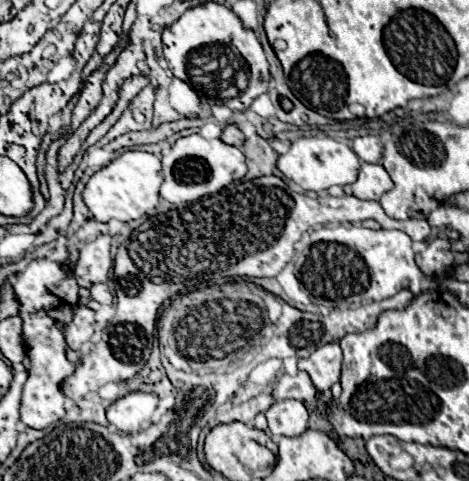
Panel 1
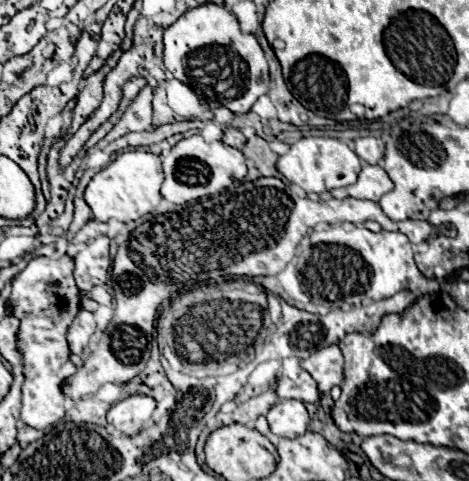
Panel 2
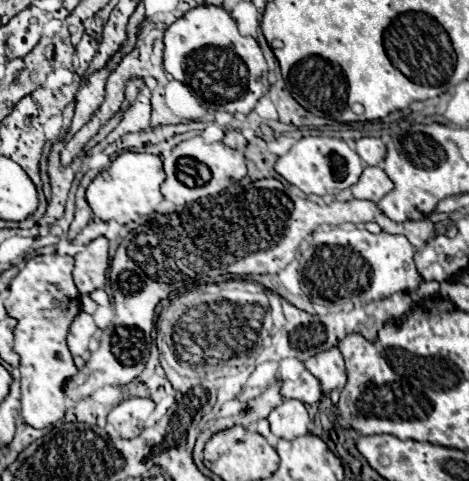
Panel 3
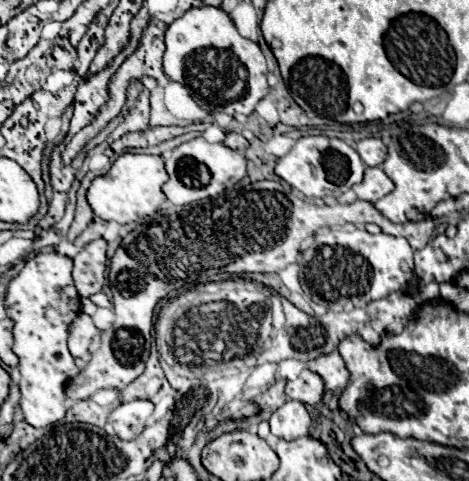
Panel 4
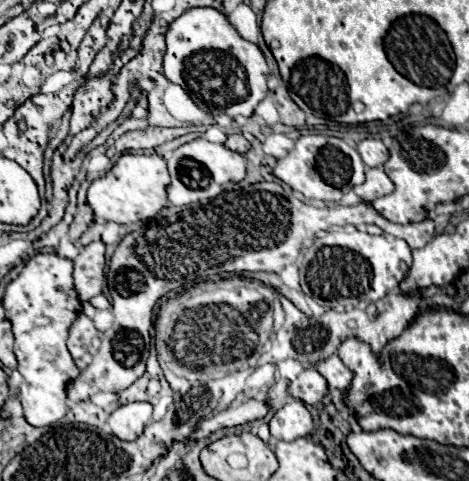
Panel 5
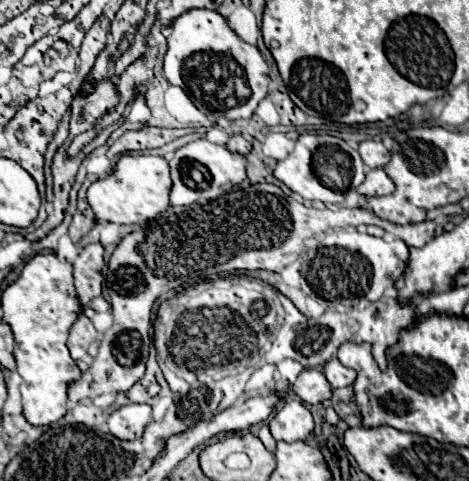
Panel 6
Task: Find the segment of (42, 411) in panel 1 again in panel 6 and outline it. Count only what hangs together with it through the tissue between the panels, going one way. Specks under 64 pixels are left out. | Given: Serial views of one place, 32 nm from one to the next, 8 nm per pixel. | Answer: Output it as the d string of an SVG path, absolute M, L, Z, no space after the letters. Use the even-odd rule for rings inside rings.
M38 254L34 256L22 270L20 278L8 286L2 294L2 322L10 326L14 334L14 360L16 360L16 372L20 374L20 392L22 392L22 408L24 418L34 426L46 426L56 420L60 420L66 414L66 400L68 400L68 386L76 380L80 380L80 368L72 360L66 340L68 330L82 312L82 304L78 302L74 284L72 284L72 264L62 262L56 258L56 254Z

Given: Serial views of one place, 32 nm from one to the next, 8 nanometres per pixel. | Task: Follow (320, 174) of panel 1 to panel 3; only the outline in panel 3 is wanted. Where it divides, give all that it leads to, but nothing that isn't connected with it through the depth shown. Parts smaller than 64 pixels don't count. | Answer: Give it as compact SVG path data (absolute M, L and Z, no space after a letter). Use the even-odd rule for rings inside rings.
M304 136L292 146L286 156L280 156L276 162L276 172L292 186L300 188L306 196L326 196L346 190L360 180L362 170L364 166L360 156L344 140L330 136Z

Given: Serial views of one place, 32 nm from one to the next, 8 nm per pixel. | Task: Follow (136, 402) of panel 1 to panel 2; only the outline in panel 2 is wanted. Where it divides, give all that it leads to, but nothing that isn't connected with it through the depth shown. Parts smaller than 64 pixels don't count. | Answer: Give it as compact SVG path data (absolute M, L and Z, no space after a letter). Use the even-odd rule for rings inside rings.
M128 396L126 400L114 404L108 412L108 422L126 436L136 436L142 424L152 416L156 400L150 396Z

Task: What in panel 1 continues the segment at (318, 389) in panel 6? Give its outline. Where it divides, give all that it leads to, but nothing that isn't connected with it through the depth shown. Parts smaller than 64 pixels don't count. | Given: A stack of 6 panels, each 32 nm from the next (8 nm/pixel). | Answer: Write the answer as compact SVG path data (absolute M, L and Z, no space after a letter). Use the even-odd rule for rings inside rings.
M298 372L294 378L288 374L282 374L278 378L278 382L274 384L272 394L276 400L296 398L302 402L314 402L316 400L316 386L312 384L312 380L306 372Z

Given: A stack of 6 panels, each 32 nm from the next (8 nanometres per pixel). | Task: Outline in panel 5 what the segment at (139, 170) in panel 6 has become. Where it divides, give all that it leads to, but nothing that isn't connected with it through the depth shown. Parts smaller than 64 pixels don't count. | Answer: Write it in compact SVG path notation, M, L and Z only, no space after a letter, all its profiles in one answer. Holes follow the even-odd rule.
M122 154L114 164L114 168L104 178L98 178L90 184L88 204L94 210L94 214L102 220L132 224L154 218L162 208L166 208L168 184L170 184L170 176L164 158L146 156L146 154Z

